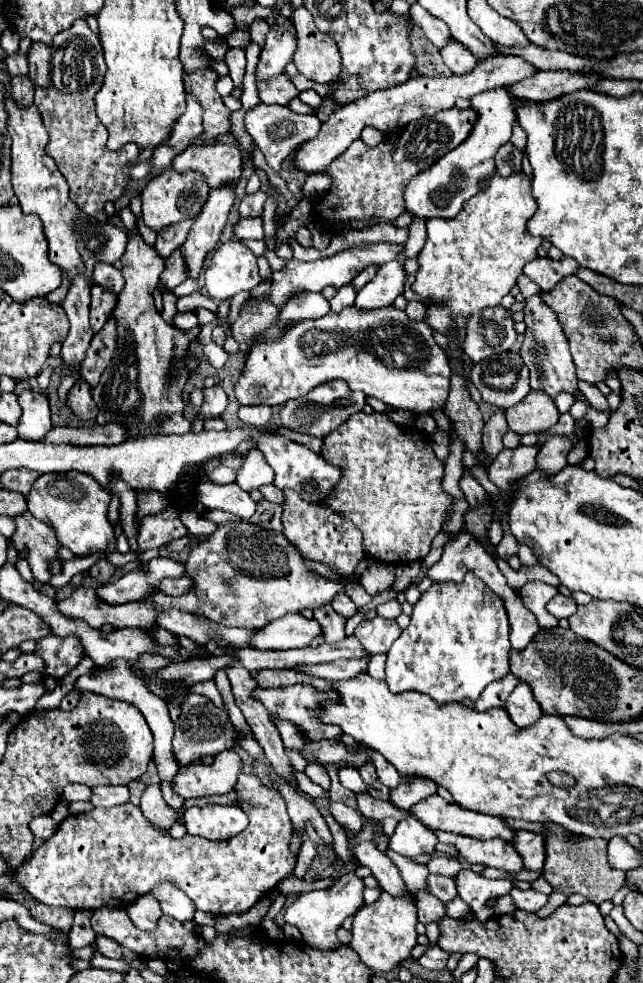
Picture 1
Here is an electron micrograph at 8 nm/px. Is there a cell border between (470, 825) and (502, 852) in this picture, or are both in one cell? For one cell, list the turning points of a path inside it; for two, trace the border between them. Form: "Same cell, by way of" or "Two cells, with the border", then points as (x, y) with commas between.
Two cells, with the border (433, 830), (442, 830), (456, 835), (467, 835), (480, 841), (498, 838), (506, 843), (513, 844)

